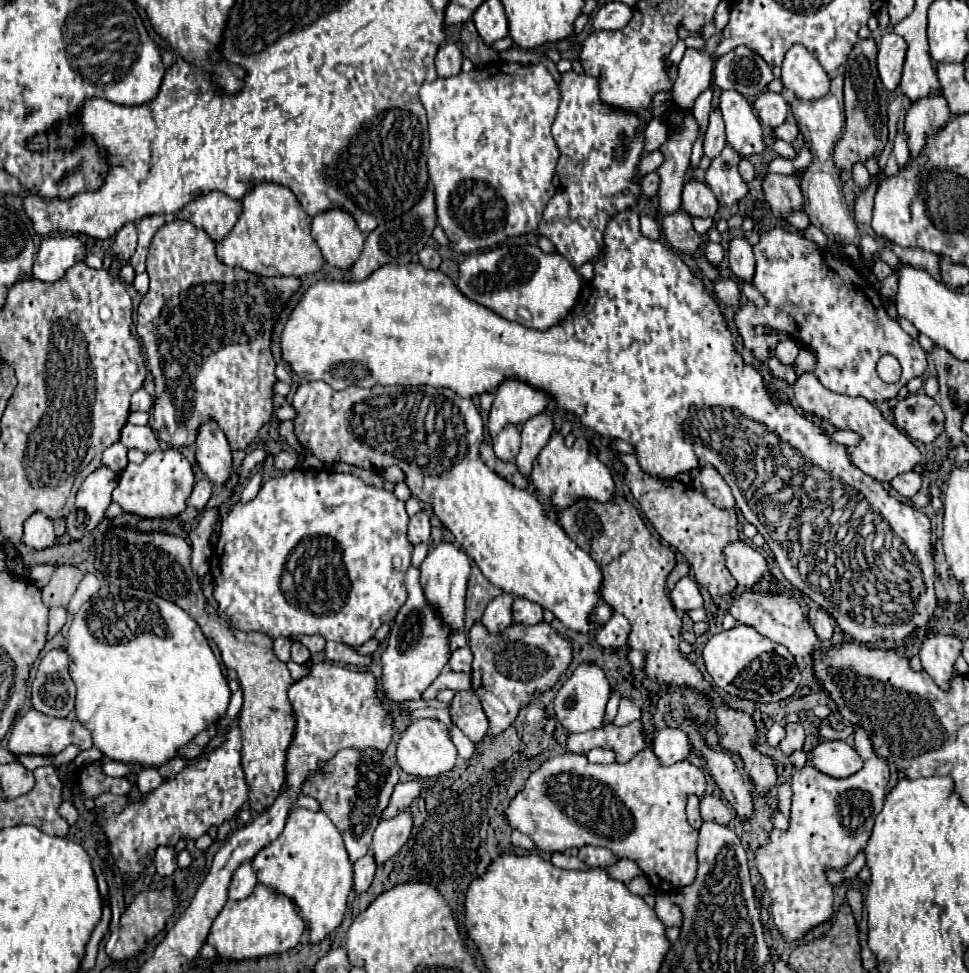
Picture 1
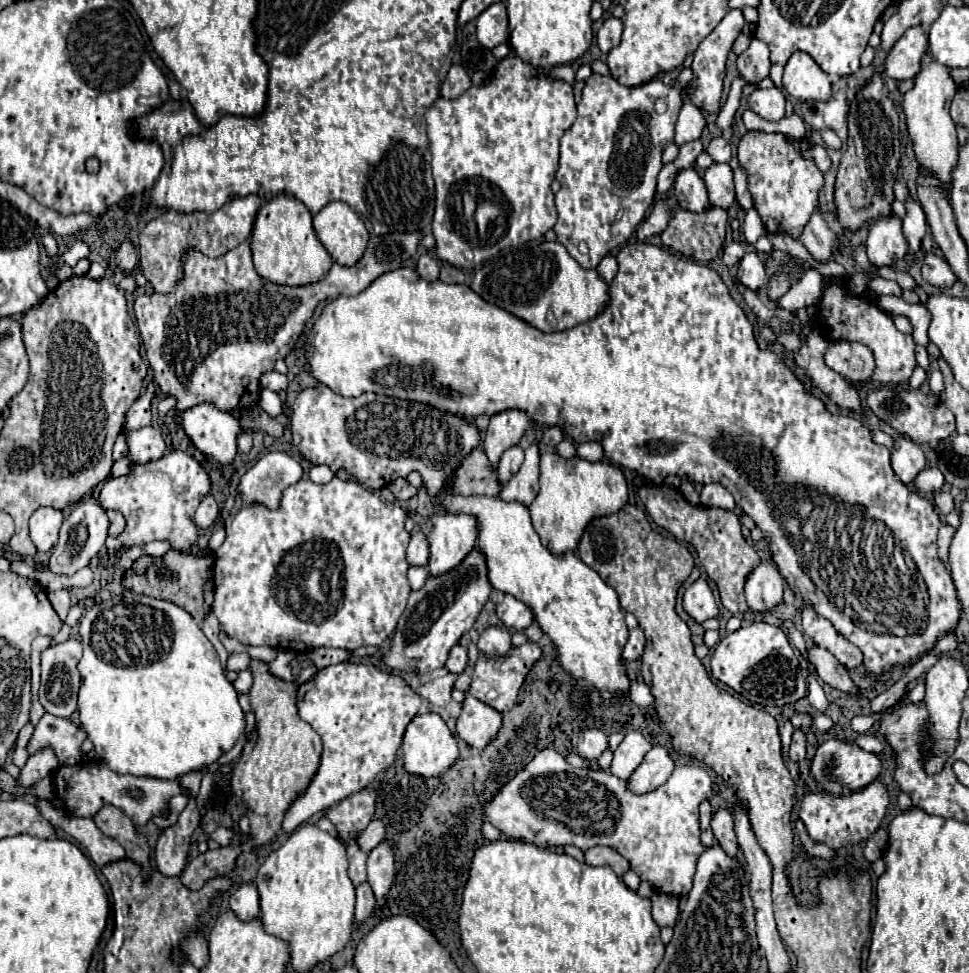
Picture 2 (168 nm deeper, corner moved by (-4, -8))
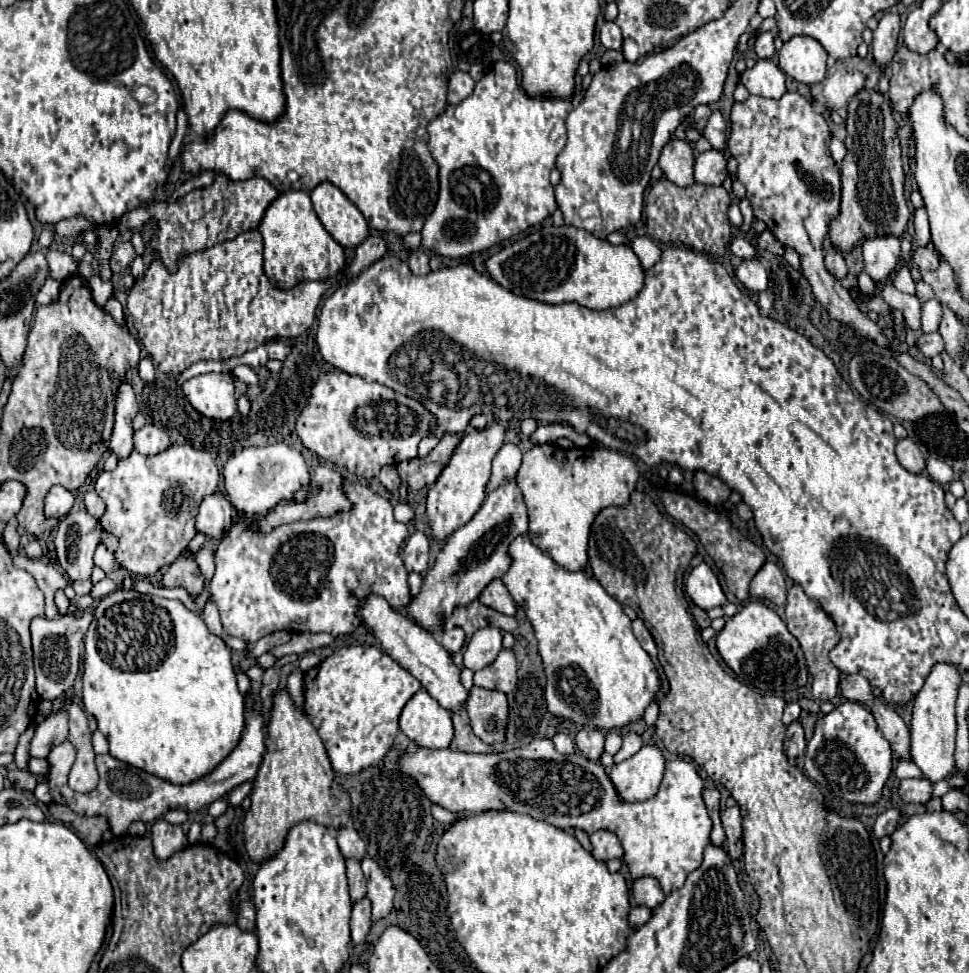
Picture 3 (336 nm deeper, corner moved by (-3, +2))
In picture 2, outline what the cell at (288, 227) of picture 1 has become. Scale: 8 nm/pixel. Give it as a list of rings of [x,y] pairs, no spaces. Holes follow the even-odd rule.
[[[277,196],[265,202],[257,214],[255,228],[251,232],[251,250],[255,270],[273,284],[287,286],[305,286],[321,280],[329,272],[333,260],[325,246],[319,242],[313,224],[311,212],[297,198]]]

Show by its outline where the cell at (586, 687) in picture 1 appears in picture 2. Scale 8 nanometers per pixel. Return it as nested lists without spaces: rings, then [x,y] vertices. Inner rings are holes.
[[[589,728],[579,736],[577,750],[587,762],[597,762],[597,758],[607,750],[607,736],[597,728]]]

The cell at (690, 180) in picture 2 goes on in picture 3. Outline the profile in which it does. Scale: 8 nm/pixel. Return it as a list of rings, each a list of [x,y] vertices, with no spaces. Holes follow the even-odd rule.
[[[672,138],[668,146],[664,146],[658,164],[664,176],[682,188],[692,186],[696,182],[694,180],[694,152],[686,140]]]

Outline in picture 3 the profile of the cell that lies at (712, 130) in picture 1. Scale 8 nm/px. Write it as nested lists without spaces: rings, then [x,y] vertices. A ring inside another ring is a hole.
[[[712,112],[704,128],[704,138],[712,144],[714,150],[722,150],[726,144],[726,122],[720,112]]]

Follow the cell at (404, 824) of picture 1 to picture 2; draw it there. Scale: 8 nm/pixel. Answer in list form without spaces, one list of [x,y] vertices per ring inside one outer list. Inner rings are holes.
[[[383,842],[377,848],[373,848],[367,858],[367,880],[377,900],[381,900],[393,884],[393,876],[395,876],[393,852],[395,852],[393,846]]]

